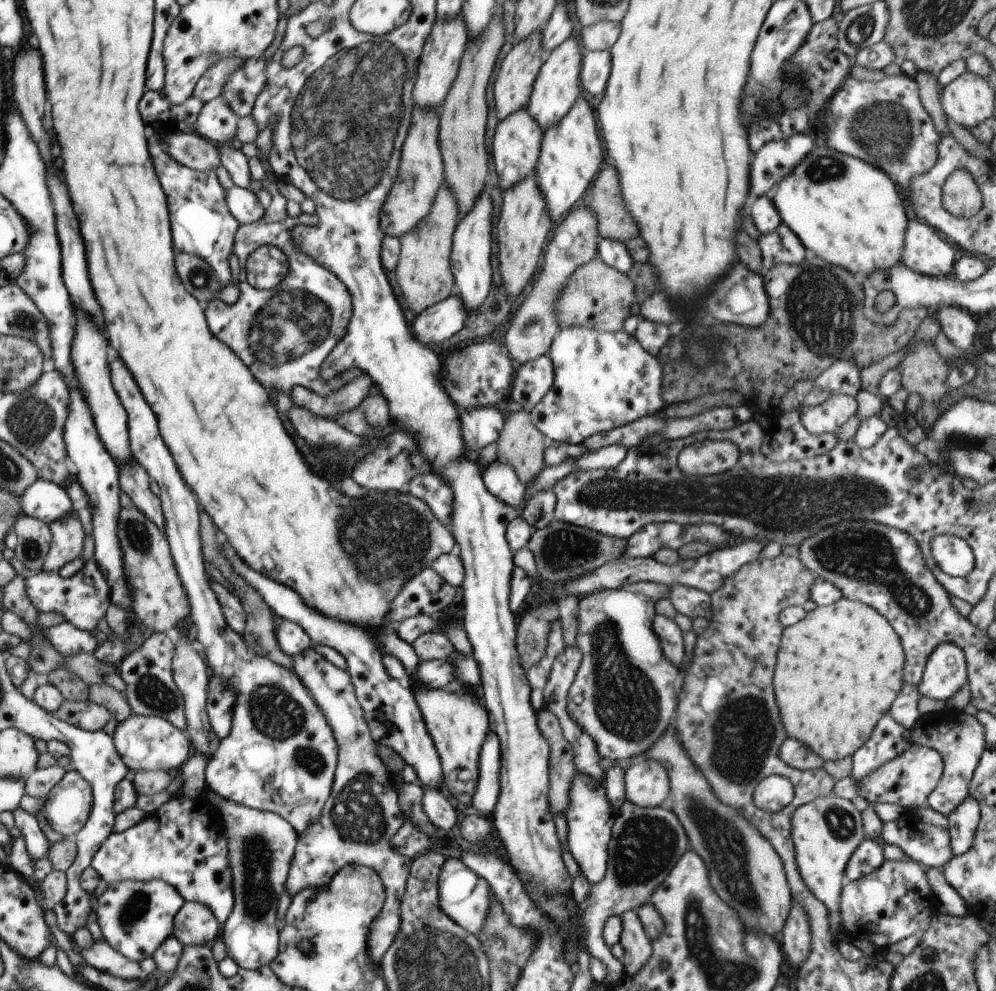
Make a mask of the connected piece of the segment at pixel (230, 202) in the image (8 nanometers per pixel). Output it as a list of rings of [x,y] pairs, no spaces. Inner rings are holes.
[[[237,186],[225,190],[225,206],[237,224],[251,224],[265,214],[265,210],[255,198],[255,192],[249,192]]]

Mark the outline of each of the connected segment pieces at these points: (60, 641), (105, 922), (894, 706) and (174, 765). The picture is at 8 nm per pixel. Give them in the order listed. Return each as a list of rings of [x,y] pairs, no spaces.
[[[71,622],[47,628],[43,634],[51,642],[51,646],[61,654],[77,654],[77,652],[95,654],[97,650],[97,636],[87,630],[79,630]]]
[[[117,880],[115,884],[107,884],[105,892],[97,898],[97,924],[103,940],[117,950],[121,956],[131,962],[141,962],[145,958],[153,958],[153,952],[173,936],[173,916],[183,906],[181,896],[163,880]]]
[[[903,684],[903,688],[895,696],[895,700],[891,702],[891,708],[887,710],[887,714],[901,730],[911,730],[921,720],[921,716],[917,714],[917,708],[915,708],[917,698],[919,698],[917,686]]]
[[[129,714],[127,718],[117,722],[111,742],[115,744],[115,752],[119,754],[119,758],[123,758],[131,774],[155,772],[155,770],[173,774],[179,768],[179,764],[189,756],[189,746],[191,746],[185,732],[179,732],[167,720],[155,716],[137,716],[137,714]]]

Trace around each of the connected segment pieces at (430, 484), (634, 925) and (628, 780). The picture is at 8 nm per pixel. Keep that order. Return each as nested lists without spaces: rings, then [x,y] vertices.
[[[425,474],[409,482],[409,496],[423,500],[433,516],[443,528],[451,530],[451,514],[453,514],[453,490],[449,482],[437,474]]]
[[[635,910],[621,912],[619,922],[621,922],[619,946],[623,950],[621,966],[627,974],[635,974],[647,962],[647,958],[651,958],[651,942],[645,938],[643,928],[635,916]]]
[[[637,760],[623,770],[623,800],[635,808],[659,806],[667,796],[667,774],[651,760]]]

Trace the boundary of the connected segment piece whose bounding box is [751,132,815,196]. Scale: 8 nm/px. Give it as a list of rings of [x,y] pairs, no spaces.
[[[803,132],[769,140],[769,144],[761,146],[751,158],[751,194],[769,194],[769,188],[775,186],[781,176],[787,176],[787,172],[791,172],[813,148],[813,140]]]

